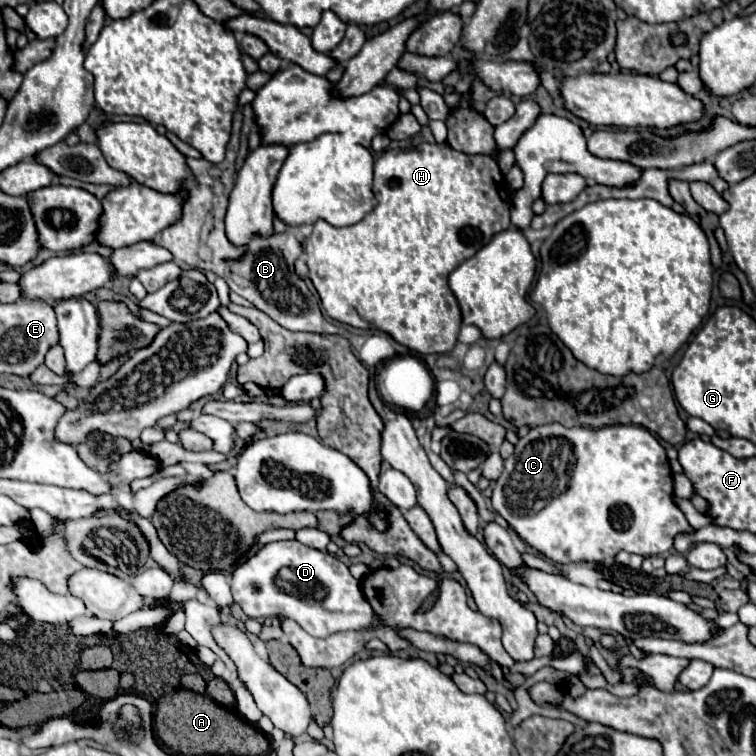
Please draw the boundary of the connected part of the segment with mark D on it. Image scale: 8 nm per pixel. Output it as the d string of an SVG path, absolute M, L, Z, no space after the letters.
M278 541L264 545L252 559L232 575L232 597L252 617L290 617L314 637L328 637L338 631L364 629L376 617L362 595L348 567L334 555L302 545L300 541Z

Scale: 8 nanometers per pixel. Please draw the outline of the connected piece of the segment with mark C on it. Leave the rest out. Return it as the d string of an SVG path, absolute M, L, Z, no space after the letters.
M550 423L530 429L504 461L504 471L494 485L492 507L528 545L556 563L600 563L618 551L630 551L642 557L664 555L674 547L676 535L694 531L674 503L674 481L666 449L656 435L638 425L592 429Z

